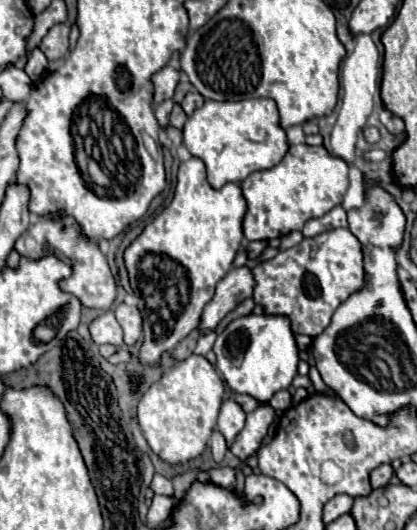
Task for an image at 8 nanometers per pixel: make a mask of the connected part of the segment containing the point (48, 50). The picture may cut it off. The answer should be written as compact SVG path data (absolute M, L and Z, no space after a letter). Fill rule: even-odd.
M66 23L54 25L46 37L40 43L40 49L44 51L44 55L48 57L48 61L60 61L64 59L64 55L68 53L68 33L70 27Z

